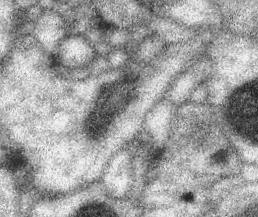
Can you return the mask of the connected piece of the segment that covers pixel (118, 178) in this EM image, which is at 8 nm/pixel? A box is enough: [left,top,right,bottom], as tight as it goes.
[101,150,131,200]

